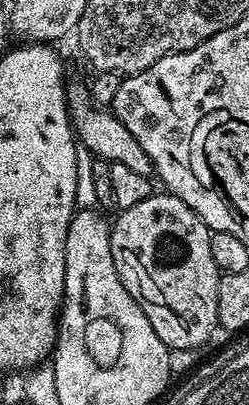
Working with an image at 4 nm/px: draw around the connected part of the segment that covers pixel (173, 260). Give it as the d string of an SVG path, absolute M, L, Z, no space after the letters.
M151 194L144 202L136 202L136 206L123 208L117 214L118 221L113 221L110 230L112 258L116 262L116 270L120 274L120 282L124 282L124 290L132 294L134 301L144 310L148 322L152 322L152 330L160 337L167 348L197 348L213 334L218 323L218 282L220 273L216 261L212 258L210 245L211 230L203 220L180 198L169 194Z

